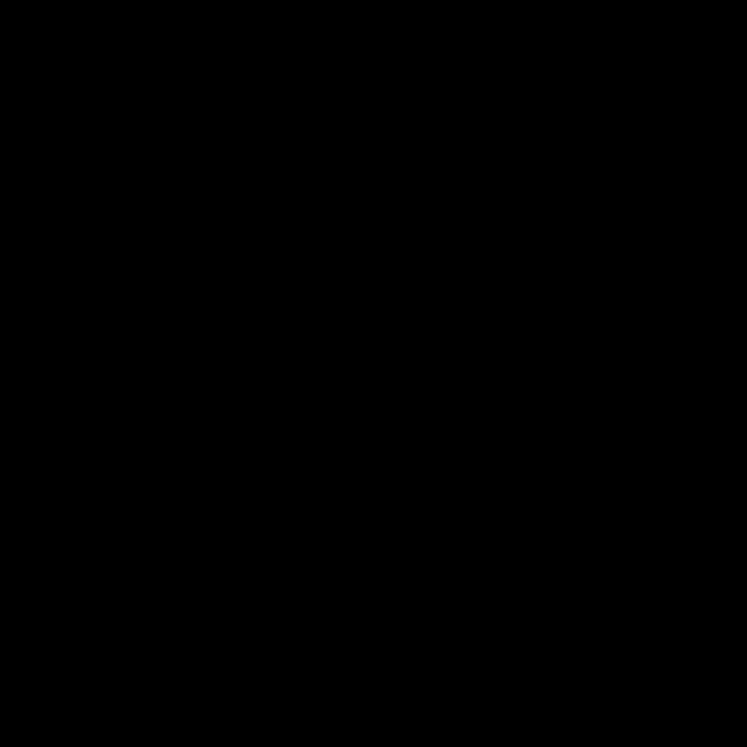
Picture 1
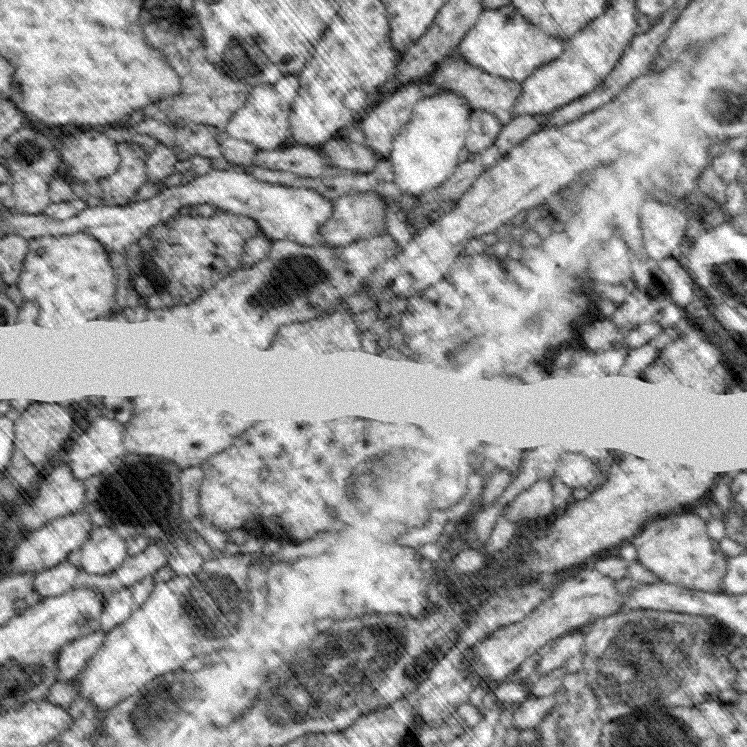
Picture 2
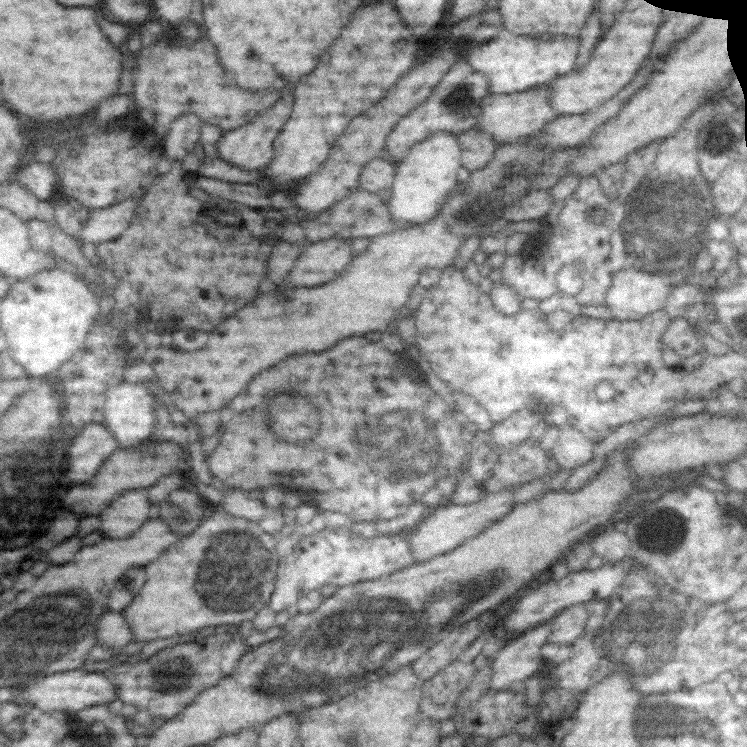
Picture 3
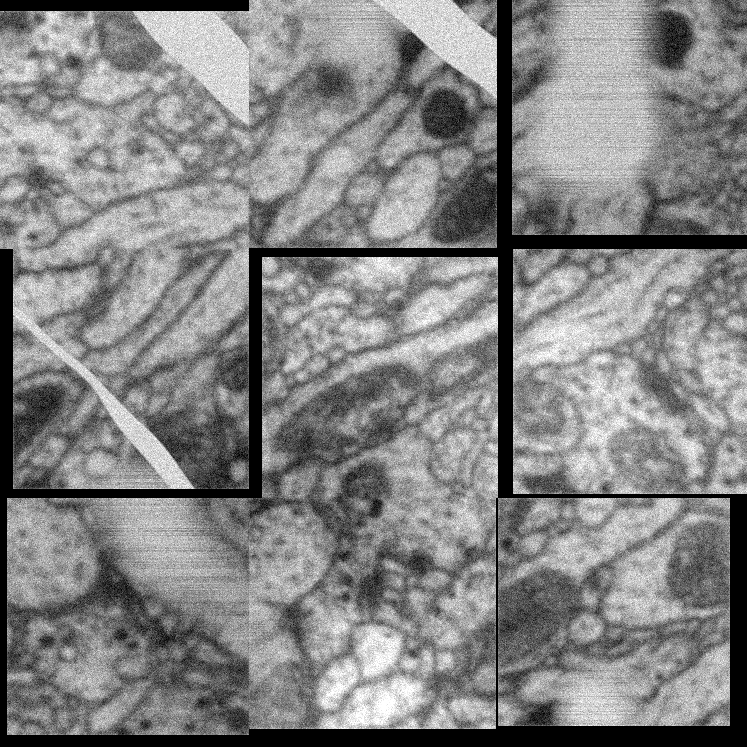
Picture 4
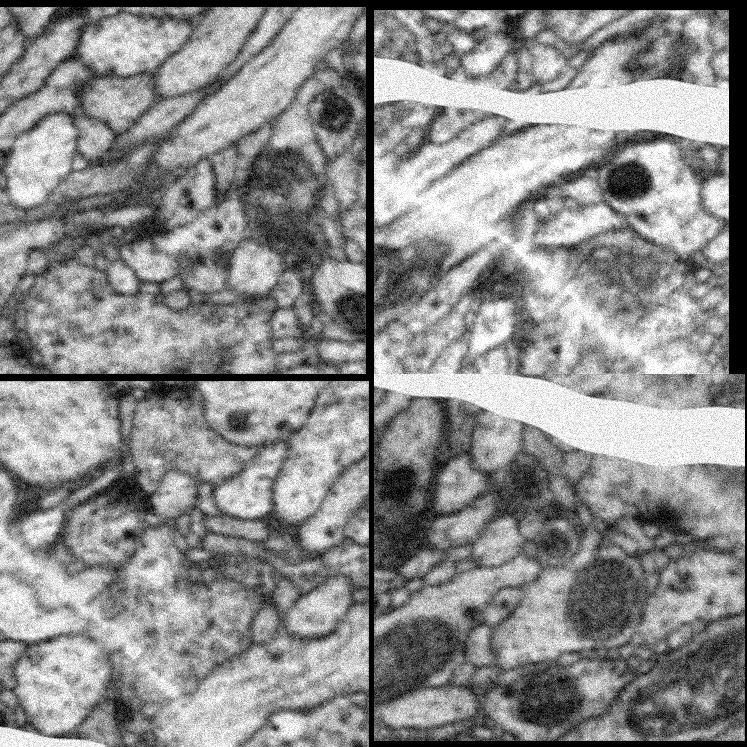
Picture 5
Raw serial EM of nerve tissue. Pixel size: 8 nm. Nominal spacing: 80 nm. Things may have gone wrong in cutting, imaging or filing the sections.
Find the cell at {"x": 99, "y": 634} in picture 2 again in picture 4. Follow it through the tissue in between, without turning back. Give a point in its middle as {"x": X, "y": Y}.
{"x": 587, "y": 628}

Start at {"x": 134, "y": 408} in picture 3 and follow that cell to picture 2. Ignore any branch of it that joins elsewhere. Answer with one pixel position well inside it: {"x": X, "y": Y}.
{"x": 102, "y": 443}

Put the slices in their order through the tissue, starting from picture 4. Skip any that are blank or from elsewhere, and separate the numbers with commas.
4, 3, 5, 2

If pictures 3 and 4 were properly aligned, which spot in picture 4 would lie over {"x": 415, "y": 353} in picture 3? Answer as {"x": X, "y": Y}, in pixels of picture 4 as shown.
{"x": 660, "y": 369}

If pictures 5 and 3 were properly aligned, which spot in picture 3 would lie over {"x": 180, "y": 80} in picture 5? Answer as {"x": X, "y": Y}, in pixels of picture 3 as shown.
{"x": 565, "y": 105}

